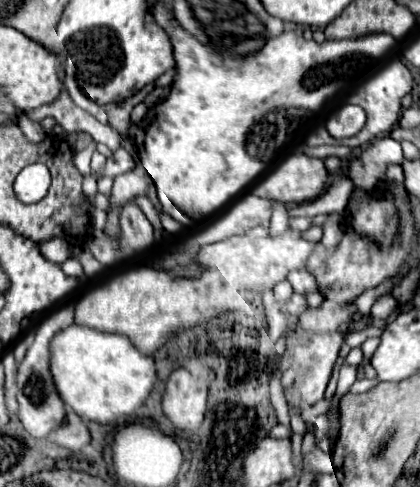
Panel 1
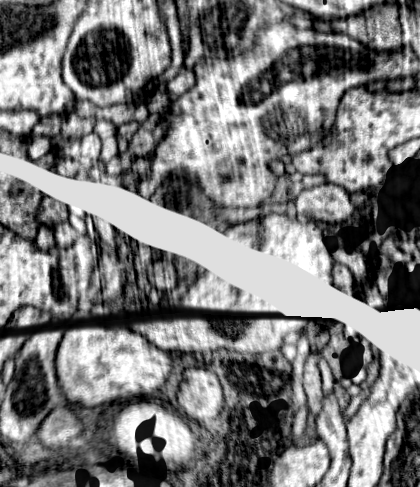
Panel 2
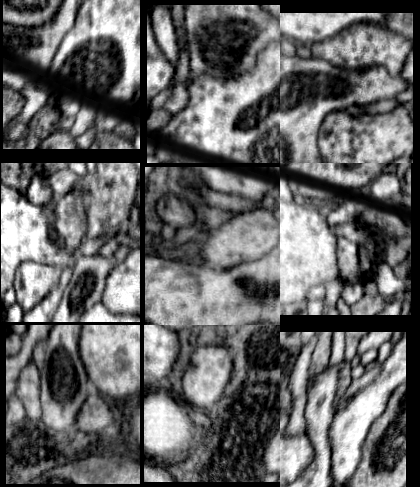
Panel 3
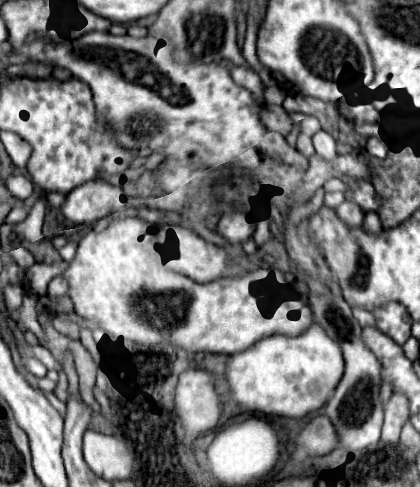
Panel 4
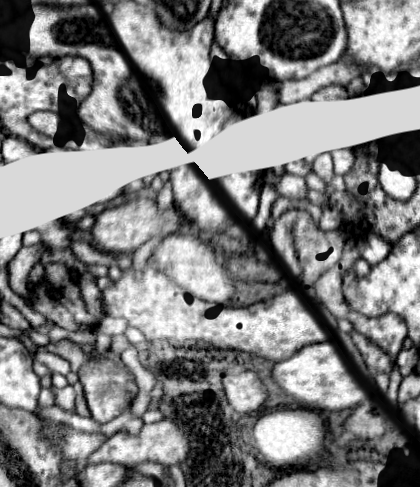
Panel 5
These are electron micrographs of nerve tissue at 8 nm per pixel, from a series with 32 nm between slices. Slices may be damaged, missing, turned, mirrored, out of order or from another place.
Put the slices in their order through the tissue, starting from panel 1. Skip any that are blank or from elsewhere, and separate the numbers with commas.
1, 5, 3, 2, 4

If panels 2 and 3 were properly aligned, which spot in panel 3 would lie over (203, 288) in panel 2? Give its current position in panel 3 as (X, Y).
(230, 231)

